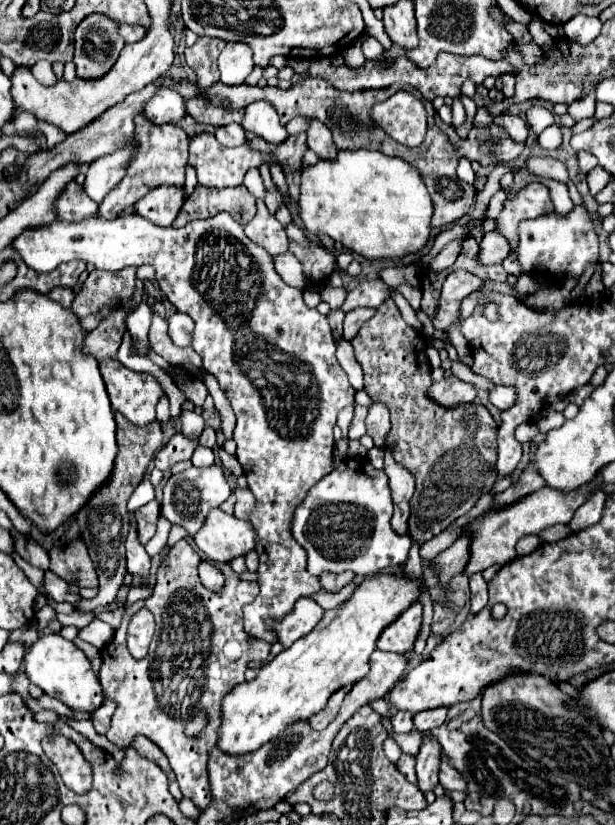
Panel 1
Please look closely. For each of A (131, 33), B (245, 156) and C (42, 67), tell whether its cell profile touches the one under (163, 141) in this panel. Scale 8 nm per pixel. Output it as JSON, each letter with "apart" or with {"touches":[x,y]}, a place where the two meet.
{"A":"apart","B":{"touches":[188,150]},"C":"apart"}

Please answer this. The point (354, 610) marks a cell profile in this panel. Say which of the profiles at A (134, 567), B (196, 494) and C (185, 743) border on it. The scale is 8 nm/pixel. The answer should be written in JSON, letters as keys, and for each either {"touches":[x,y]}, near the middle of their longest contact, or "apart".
{"A":"apart","B":"apart","C":{"touches":[221,710]}}

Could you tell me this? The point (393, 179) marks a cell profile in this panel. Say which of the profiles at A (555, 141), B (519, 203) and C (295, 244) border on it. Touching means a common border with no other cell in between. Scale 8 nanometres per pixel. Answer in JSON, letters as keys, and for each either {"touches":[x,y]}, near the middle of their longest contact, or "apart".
{"A":"apart","B":"apart","C":{"touches":[306,231]}}

